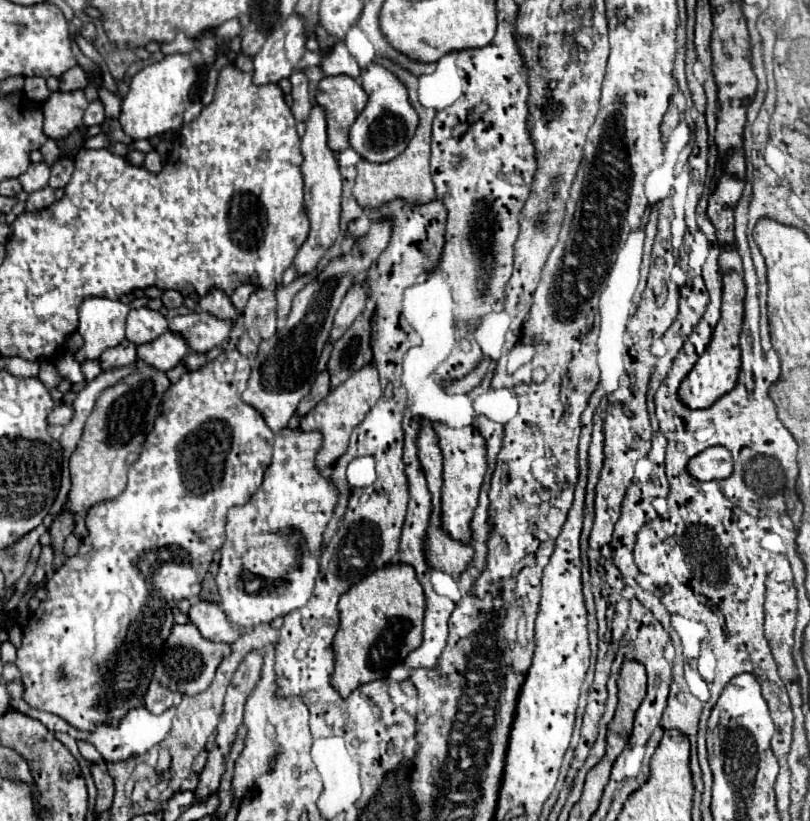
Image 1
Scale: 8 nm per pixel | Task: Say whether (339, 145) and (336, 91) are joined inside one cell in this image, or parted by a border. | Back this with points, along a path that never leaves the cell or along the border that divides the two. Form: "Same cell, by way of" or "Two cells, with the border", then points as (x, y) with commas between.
Same cell, by way of (340, 117)

